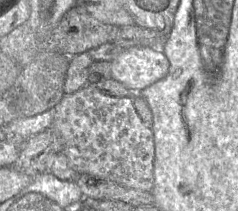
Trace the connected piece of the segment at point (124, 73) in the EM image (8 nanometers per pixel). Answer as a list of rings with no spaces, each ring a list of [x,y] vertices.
[[[128,47],[111,61],[111,79],[121,82],[132,93],[138,93],[163,79],[169,67],[169,60],[161,49]]]

